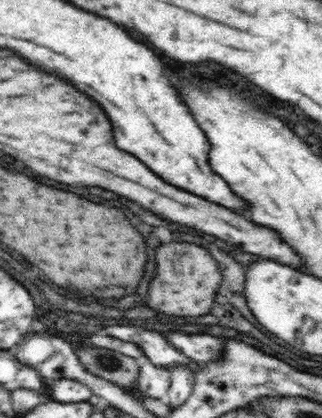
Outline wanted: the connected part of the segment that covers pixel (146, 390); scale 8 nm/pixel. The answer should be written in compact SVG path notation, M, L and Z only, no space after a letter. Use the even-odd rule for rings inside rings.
M146 355L137 358L136 363L138 363L138 367L140 367L136 384L140 396L142 396L142 398L153 398L154 400L165 399L171 383L171 371L161 366L154 366L154 364L150 362L150 359L146 358Z

